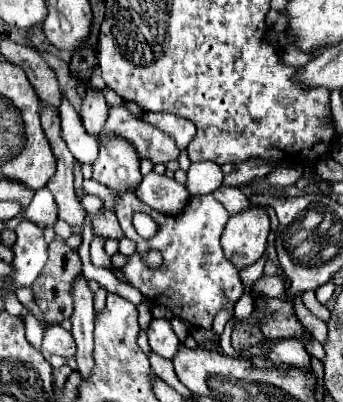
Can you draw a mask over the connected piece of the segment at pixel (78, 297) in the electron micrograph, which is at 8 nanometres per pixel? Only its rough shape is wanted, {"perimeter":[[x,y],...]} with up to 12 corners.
{"perimeter":[[84,274],[72,284],[70,316],[82,378],[92,372],[94,306]]}

